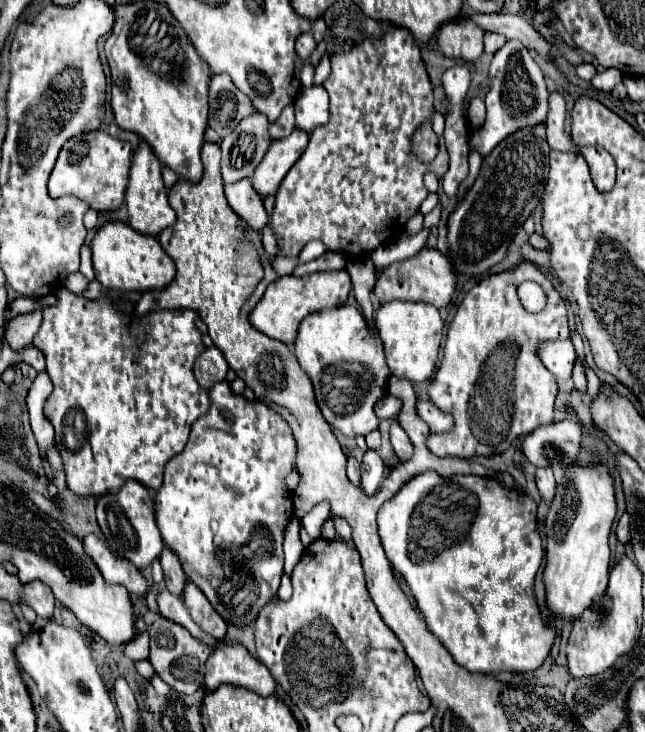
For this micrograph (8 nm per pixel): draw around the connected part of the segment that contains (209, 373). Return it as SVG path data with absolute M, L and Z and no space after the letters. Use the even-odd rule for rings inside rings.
M206 347L194 361L194 377L196 381L204 387L204 389L210 389L214 383L222 381L226 371L228 371L228 365L224 361L224 355L222 351L218 351L216 347Z

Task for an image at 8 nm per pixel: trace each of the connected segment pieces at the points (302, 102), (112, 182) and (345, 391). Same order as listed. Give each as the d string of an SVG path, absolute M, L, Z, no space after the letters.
M310 87L304 89L296 101L294 101L294 109L296 109L296 127L310 133L312 129L326 125L328 123L328 93L324 87Z
M102 129L84 133L78 139L70 139L62 147L58 161L50 173L48 195L52 199L72 195L88 203L90 209L98 213L116 211L124 203L124 193L126 193L128 173L130 173L130 157L132 157L130 143L120 141L118 137L112 137Z
M344 303L336 309L308 315L296 337L296 357L310 375L318 407L326 421L348 437L368 435L378 427L374 403L388 393L390 369L380 341L370 333L368 321L358 305Z

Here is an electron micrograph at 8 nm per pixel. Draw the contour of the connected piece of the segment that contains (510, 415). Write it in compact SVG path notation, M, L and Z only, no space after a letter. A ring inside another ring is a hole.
M524 261L516 271L504 275L482 277L470 293L464 297L454 319L446 331L444 357L438 371L428 385L430 403L440 411L448 411L454 417L454 427L444 433L430 431L426 447L436 455L458 455L458 457L478 457L478 455L502 455L512 441L520 435L530 433L542 423L554 423L554 401L558 395L558 383L554 373L550 373L536 355L536 345L542 339L550 339L552 329L568 329L566 305L552 283L540 273L534 263ZM522 281L538 283L546 293L546 307L538 313L528 313L516 293L516 285Z

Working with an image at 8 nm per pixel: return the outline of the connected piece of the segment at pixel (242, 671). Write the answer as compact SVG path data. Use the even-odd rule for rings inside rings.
M240 643L218 645L206 661L206 689L214 691L224 683L250 689L262 697L272 695L276 687L270 671Z

